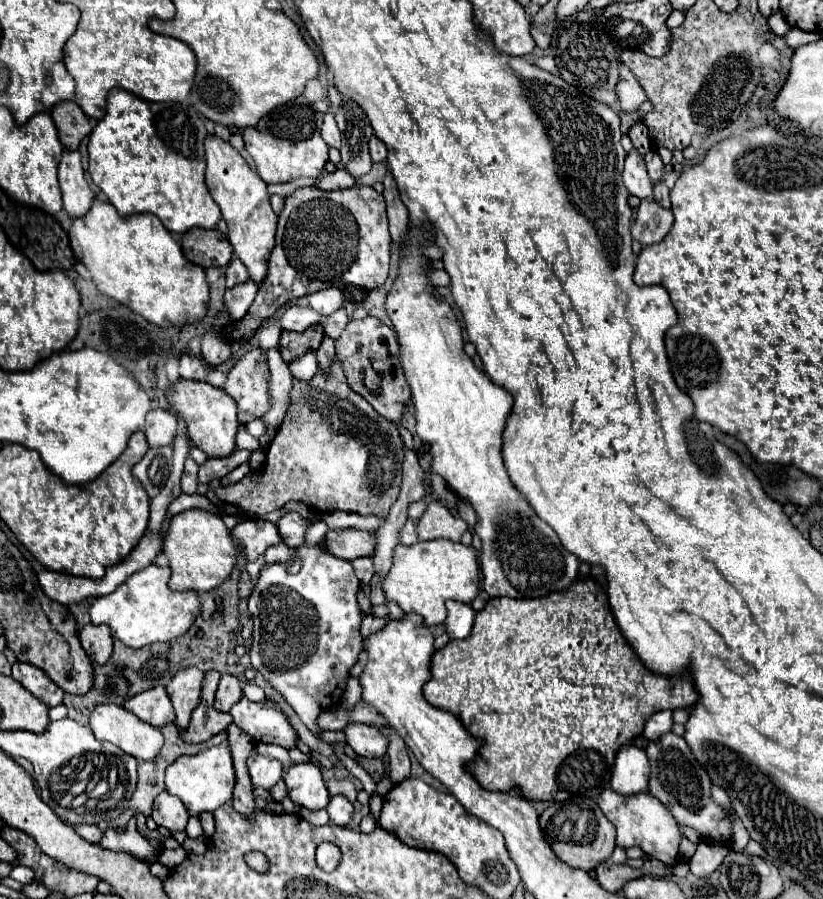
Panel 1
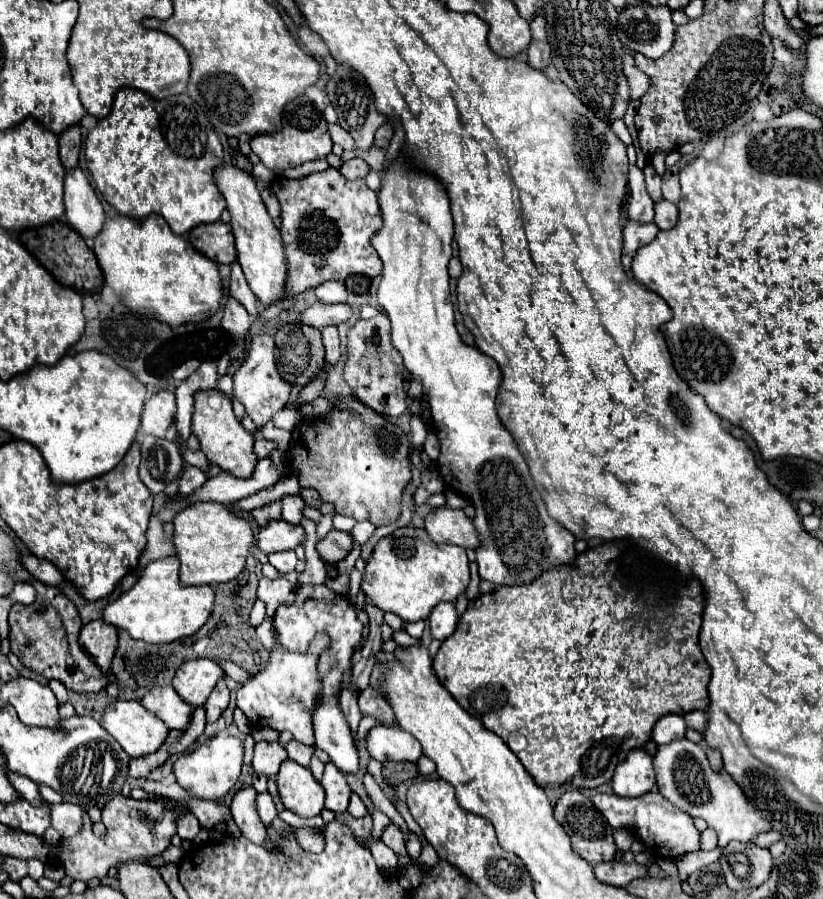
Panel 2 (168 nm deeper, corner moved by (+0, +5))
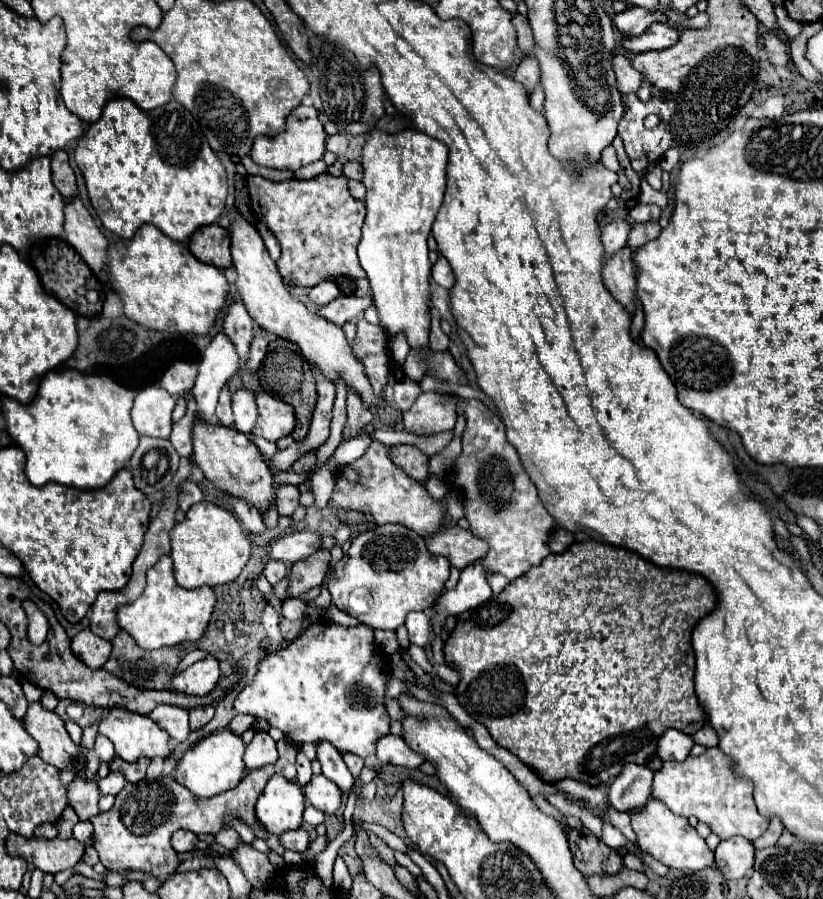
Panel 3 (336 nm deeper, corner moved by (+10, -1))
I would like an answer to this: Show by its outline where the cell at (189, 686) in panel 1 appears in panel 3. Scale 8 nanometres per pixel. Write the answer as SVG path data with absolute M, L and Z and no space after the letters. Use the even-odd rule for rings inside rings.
M205 657L203 661L197 661L183 673L175 675L171 681L171 689L185 695L207 695L215 689L219 677L219 661L215 657Z

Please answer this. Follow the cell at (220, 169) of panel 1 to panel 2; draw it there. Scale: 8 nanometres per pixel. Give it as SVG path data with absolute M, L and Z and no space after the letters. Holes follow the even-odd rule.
M221 163L215 169L213 179L215 179L217 189L221 191L221 195L227 201L227 211L231 213L231 227L233 227L235 245L237 245L237 261L243 267L247 283L265 307L275 305L277 301L281 301L285 297L283 287L285 287L287 261L283 255L281 233L267 213L267 207L259 195L257 183L251 173L245 173L239 167L227 165L227 163Z

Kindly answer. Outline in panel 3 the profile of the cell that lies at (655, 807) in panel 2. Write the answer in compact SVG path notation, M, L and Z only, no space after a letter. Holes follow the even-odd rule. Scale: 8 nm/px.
M651 799L641 811L631 813L631 825L637 833L637 845L651 853L655 859L659 859L667 867L683 869L683 871L699 871L707 869L715 863L715 853L707 847L705 839L695 831L693 825L681 815L675 815L665 803Z

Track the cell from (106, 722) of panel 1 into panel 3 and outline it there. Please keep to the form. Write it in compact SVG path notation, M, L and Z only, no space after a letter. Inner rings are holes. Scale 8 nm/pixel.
M111 709L107 719L99 723L99 733L103 733L115 745L115 753L129 763L139 757L167 759L171 755L169 735L147 715Z

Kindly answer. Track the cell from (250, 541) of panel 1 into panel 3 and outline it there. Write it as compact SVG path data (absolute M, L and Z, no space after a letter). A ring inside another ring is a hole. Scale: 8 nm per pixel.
M291 533L271 545L271 557L283 563L297 563L321 549L321 535L317 533Z

